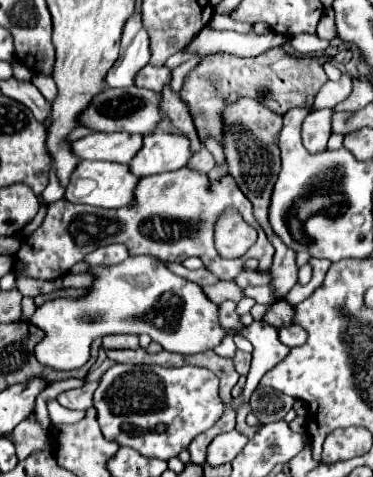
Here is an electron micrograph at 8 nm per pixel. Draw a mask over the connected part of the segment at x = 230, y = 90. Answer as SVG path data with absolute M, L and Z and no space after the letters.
M283 47L267 49L257 57L231 57L229 53L219 53L207 57L197 65L183 83L181 99L191 107L195 127L201 135L215 135L221 139L221 109L239 97L255 97L271 111L283 115L293 107L309 107L325 83L325 71L315 57L295 57L283 51Z

